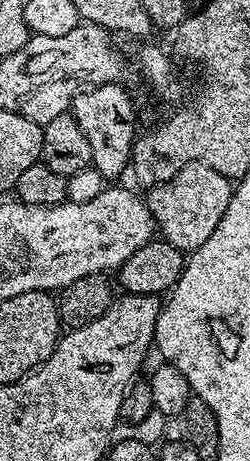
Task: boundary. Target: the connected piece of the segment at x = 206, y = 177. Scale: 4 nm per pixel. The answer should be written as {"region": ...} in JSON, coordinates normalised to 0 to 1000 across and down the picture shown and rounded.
{"region":[[[752,356],[700,377],[700,386],[592,410],[576,436],[612,466],[640,518],[684,525],[684,534],[752,551],[860,508],[860,490],[876,490],[892,464],[908,464],[908,438],[924,438],[932,412],[936,401],[904,382],[876,377],[876,369],[844,369],[844,360],[808,356]]]}

